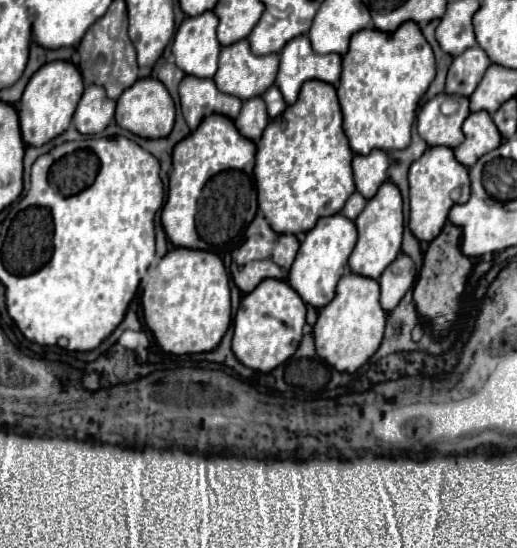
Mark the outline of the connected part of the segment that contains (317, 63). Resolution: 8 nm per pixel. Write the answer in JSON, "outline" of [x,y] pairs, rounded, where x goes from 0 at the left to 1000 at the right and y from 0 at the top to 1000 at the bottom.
{"outline":[[[590,64],[563,71],[540,97],[540,133],[532,155],[547,170],[555,192],[571,188],[578,162],[590,148],[613,144],[629,151],[652,151],[660,137],[660,104],[652,97],[617,100],[602,89],[602,75]]]}

